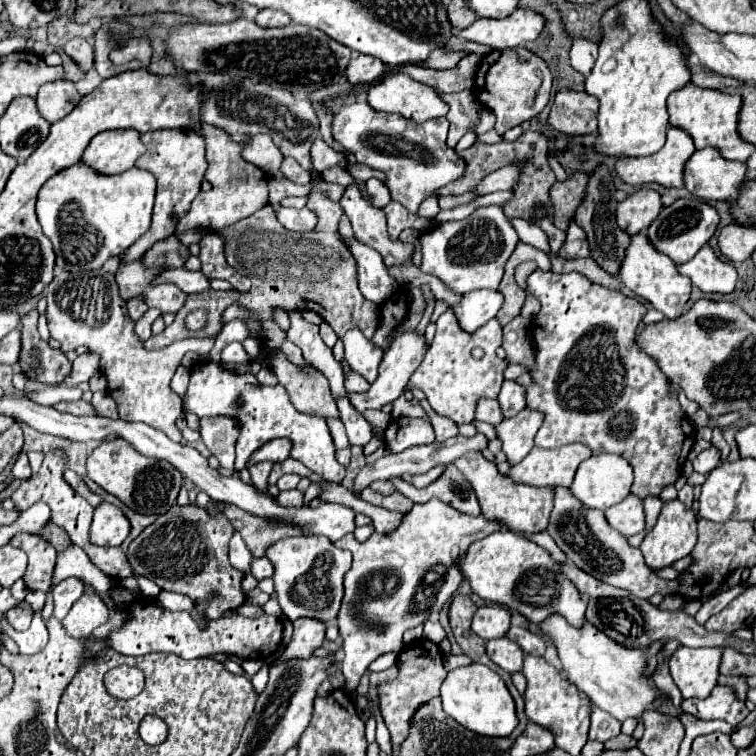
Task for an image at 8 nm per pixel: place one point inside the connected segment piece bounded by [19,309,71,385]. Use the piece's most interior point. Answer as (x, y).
(39, 362)

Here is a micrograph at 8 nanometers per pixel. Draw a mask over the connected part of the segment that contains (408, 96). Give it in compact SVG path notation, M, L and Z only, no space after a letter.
M403 73L391 75L371 87L369 105L375 111L399 113L417 123L443 117L449 109L433 87L413 81L409 75Z

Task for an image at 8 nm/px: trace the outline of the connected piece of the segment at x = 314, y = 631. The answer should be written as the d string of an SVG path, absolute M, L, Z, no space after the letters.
M301 617L293 625L295 625L293 639L285 647L285 655L281 659L289 659L289 657L303 657L305 659L313 653L313 649L321 647L321 643L325 639L325 623L319 619Z

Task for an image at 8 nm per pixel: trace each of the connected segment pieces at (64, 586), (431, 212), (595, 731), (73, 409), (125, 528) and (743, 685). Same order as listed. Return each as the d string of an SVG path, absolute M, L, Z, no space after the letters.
M69 577L63 579L55 589L53 589L53 597L55 597L55 609L53 609L53 617L57 617L59 621L69 613L71 605L83 595L83 583L77 577Z
M427 197L423 203L421 203L421 209L419 209L419 215L421 217L427 217L427 219L435 219L437 213L439 213L439 203L437 203L437 197Z
M595 709L591 715L591 729L589 739L591 741L607 741L611 737L617 737L621 733L621 721L611 717L609 713Z
M79 399L79 401L73 401L73 403L57 403L53 405L57 411L63 411L63 413L71 413L71 415L93 415L95 409L91 403Z
M101 503L95 509L91 523L91 541L97 545L121 545L129 535L129 519L111 503Z
M720 675L718 679L719 685L731 685L737 691L737 698L739 700L746 700L746 694L749 689L744 676L726 676Z

